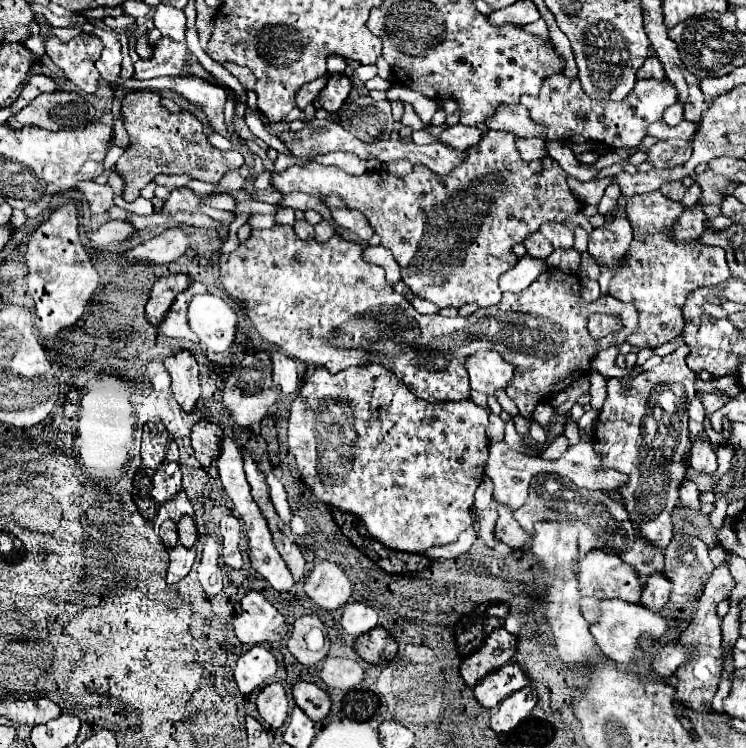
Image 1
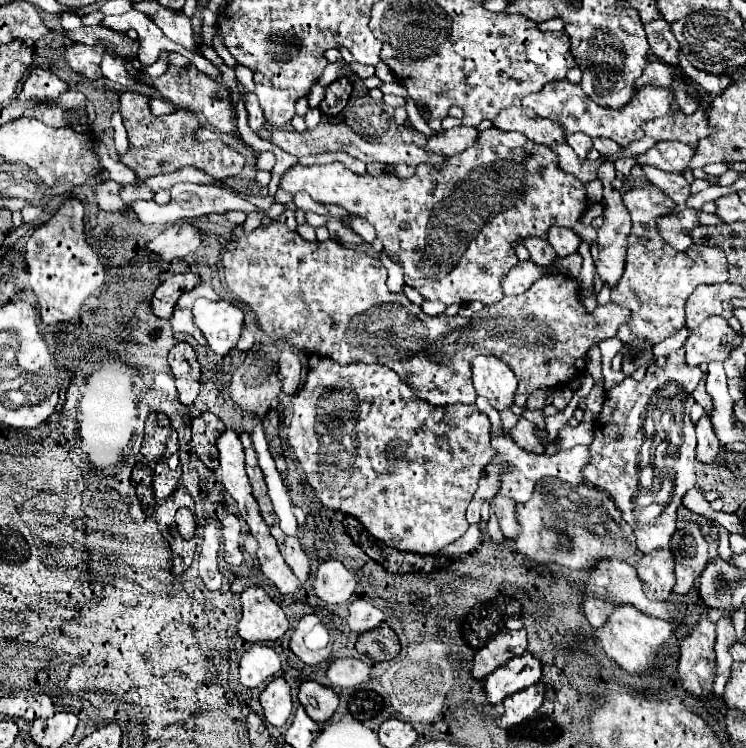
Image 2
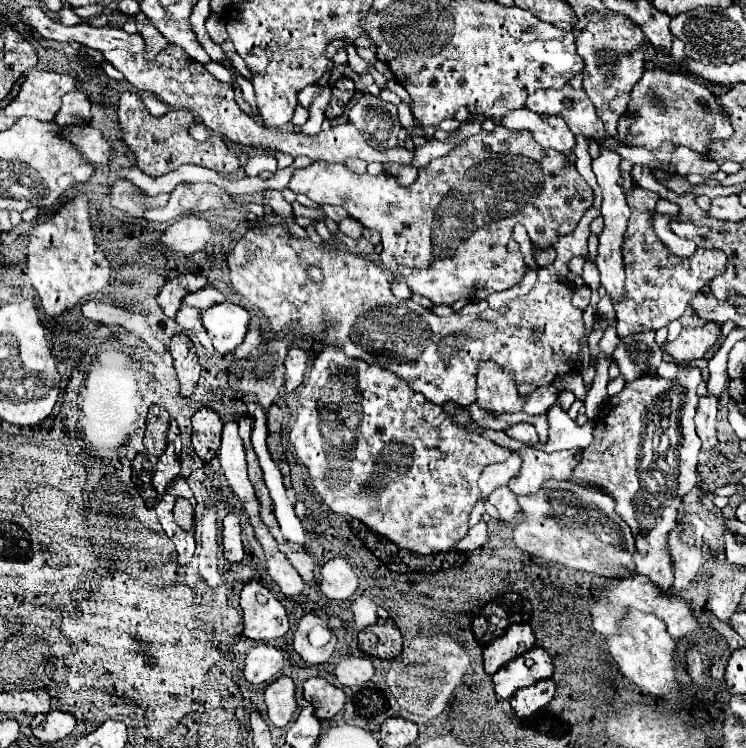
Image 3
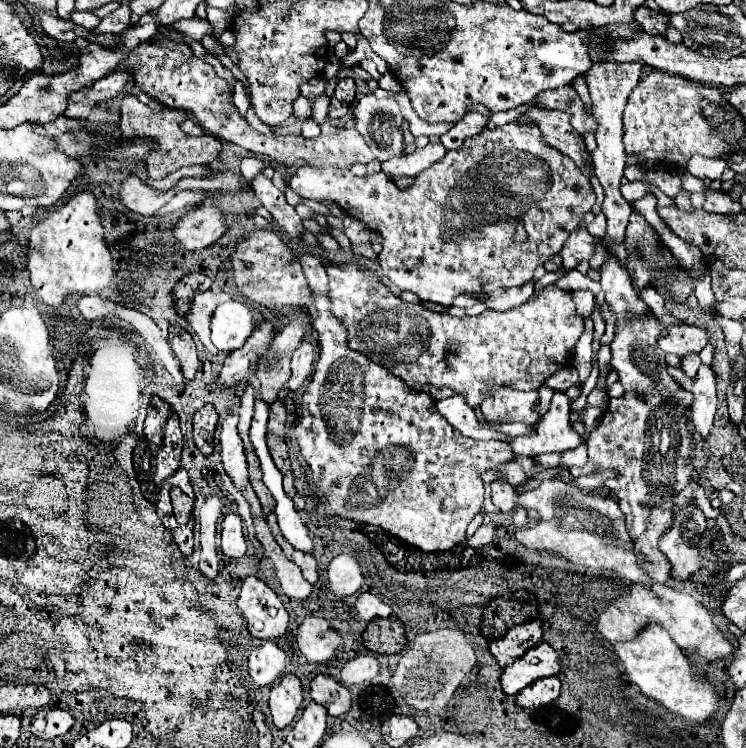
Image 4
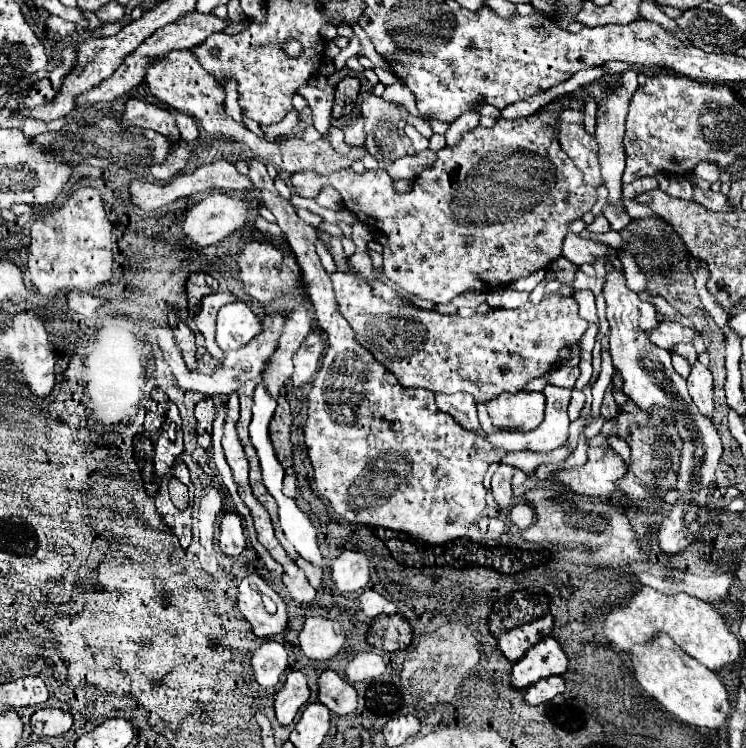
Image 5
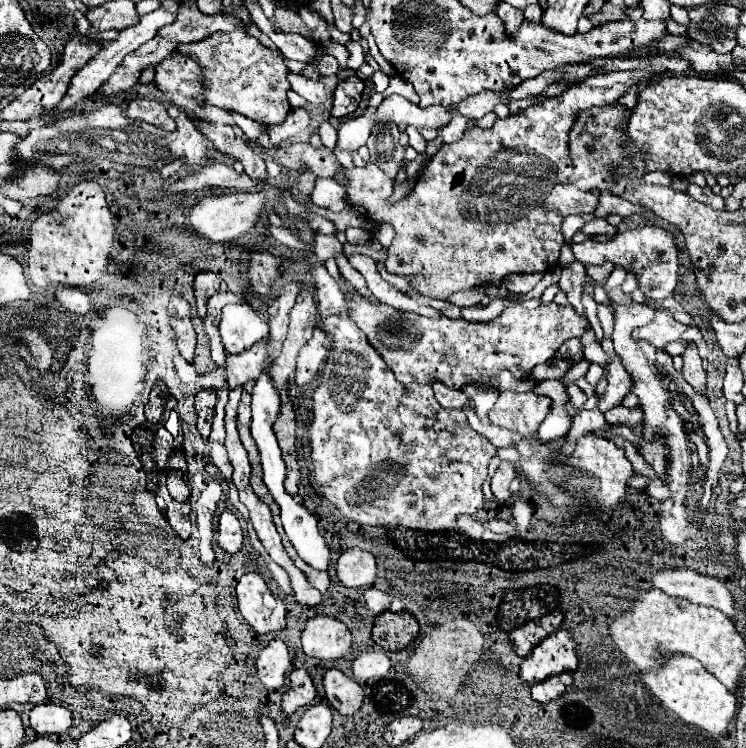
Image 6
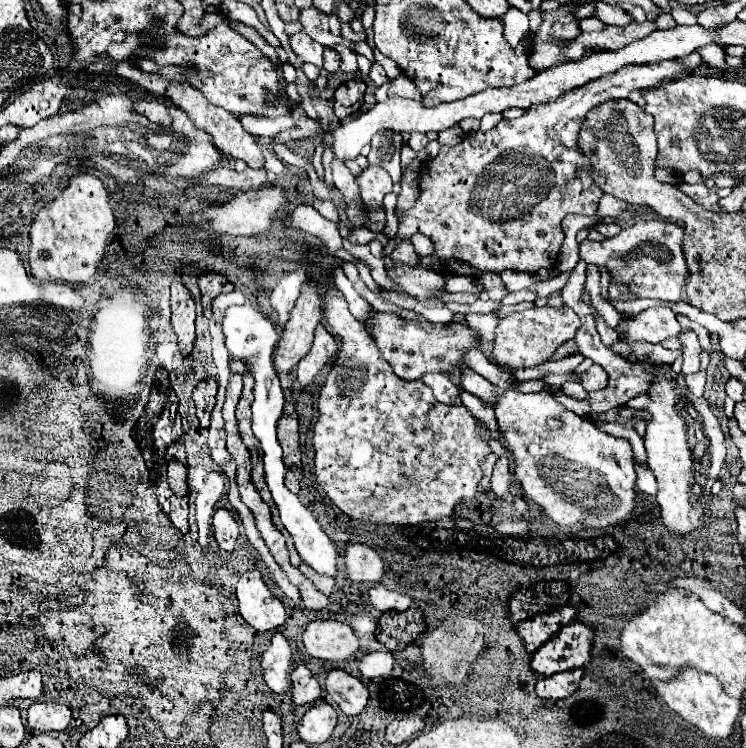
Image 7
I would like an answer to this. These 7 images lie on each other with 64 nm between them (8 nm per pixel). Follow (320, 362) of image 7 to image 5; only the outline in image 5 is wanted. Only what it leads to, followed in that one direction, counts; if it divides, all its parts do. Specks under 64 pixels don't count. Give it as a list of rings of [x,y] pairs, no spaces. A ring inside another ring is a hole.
[[[314,330],[298,348],[294,354],[294,374],[292,374],[292,384],[298,388],[314,378],[318,372],[318,362],[324,350],[324,338],[320,330]]]

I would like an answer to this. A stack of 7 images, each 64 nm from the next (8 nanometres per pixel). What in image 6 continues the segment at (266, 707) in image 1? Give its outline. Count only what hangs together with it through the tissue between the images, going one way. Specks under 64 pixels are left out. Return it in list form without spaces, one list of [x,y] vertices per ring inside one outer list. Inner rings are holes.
[[[298,668],[290,674],[290,684],[288,684],[288,690],[282,694],[280,710],[286,718],[290,718],[298,708],[312,704],[314,698],[316,698],[316,690],[308,672],[304,668]]]

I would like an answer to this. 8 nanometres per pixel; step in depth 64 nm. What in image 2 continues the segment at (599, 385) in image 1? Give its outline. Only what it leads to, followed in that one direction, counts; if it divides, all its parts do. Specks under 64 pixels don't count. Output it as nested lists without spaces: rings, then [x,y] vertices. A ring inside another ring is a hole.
[[[594,346],[592,352],[588,352],[588,368],[586,372],[594,378],[594,384],[598,384],[602,380],[602,356],[600,350]]]

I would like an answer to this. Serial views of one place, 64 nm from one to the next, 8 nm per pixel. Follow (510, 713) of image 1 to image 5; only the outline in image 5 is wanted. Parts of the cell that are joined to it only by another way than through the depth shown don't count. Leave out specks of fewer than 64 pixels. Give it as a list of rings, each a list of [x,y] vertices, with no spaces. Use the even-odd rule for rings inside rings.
[[[548,676],[536,684],[530,684],[524,690],[524,702],[530,706],[538,706],[550,702],[554,696],[564,692],[564,678],[562,676]]]

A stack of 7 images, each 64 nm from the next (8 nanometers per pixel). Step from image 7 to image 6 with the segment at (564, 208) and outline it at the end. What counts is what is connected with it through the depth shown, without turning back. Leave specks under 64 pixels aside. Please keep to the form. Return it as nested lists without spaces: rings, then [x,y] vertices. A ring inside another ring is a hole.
[[[632,70],[632,72],[612,72],[612,74],[604,74],[604,76],[594,76],[590,80],[584,80],[582,84],[576,84],[576,86],[570,86],[564,94],[556,96],[556,98],[550,98],[542,104],[536,104],[536,106],[530,106],[524,114],[518,114],[518,116],[510,116],[510,118],[504,118],[504,120],[496,120],[494,126],[490,130],[482,130],[478,126],[470,128],[464,132],[464,136],[452,144],[444,144],[438,154],[432,158],[432,162],[424,168],[424,172],[420,174],[416,186],[412,188],[412,192],[398,200],[396,204],[390,204],[388,202],[388,196],[392,196],[392,186],[394,186],[394,180],[388,178],[376,164],[368,164],[364,168],[346,168],[342,174],[346,178],[346,194],[348,194],[348,204],[358,210],[364,218],[376,222],[378,226],[392,226],[396,236],[394,236],[394,242],[392,246],[388,248],[388,258],[386,258],[386,270],[394,276],[400,276],[404,280],[410,282],[412,290],[422,294],[422,296],[428,296],[428,298],[436,298],[436,300],[448,300],[454,292],[460,292],[460,290],[466,290],[466,288],[474,288],[474,286],[484,286],[486,282],[500,282],[504,280],[506,276],[510,274],[532,274],[532,272],[544,272],[544,270],[550,270],[552,266],[556,266],[558,262],[558,256],[560,256],[560,248],[564,244],[564,236],[562,236],[562,220],[570,214],[588,214],[588,212],[594,212],[596,206],[598,206],[598,196],[600,192],[598,190],[580,190],[574,182],[574,176],[572,176],[572,158],[570,158],[570,152],[568,152],[568,132],[570,128],[574,126],[576,122],[576,114],[580,110],[586,110],[586,108],[592,108],[592,106],[608,106],[612,104],[614,100],[618,100],[626,88],[630,86],[638,86],[640,80],[642,82],[648,82],[652,78],[652,72],[648,70]],[[416,238],[422,238],[422,242],[418,242]]]

